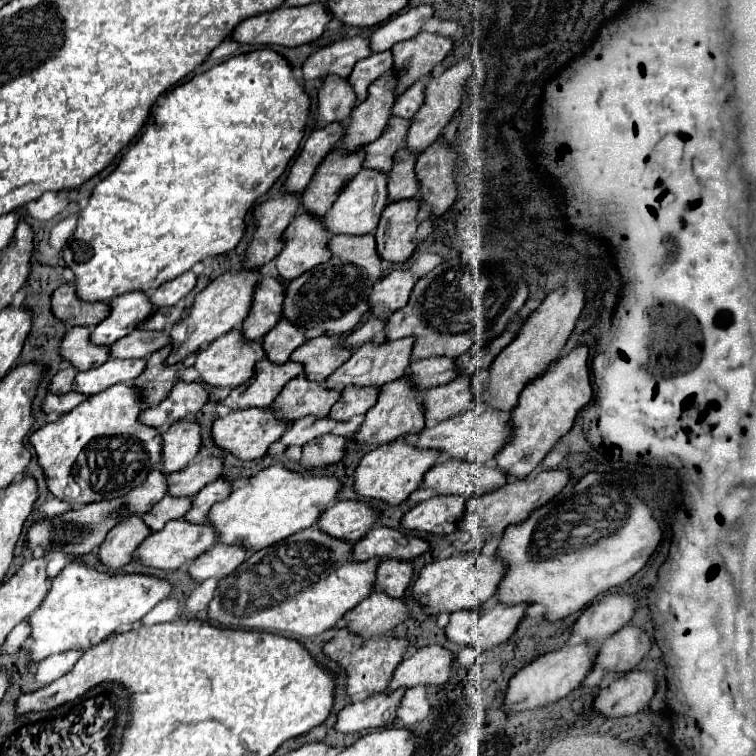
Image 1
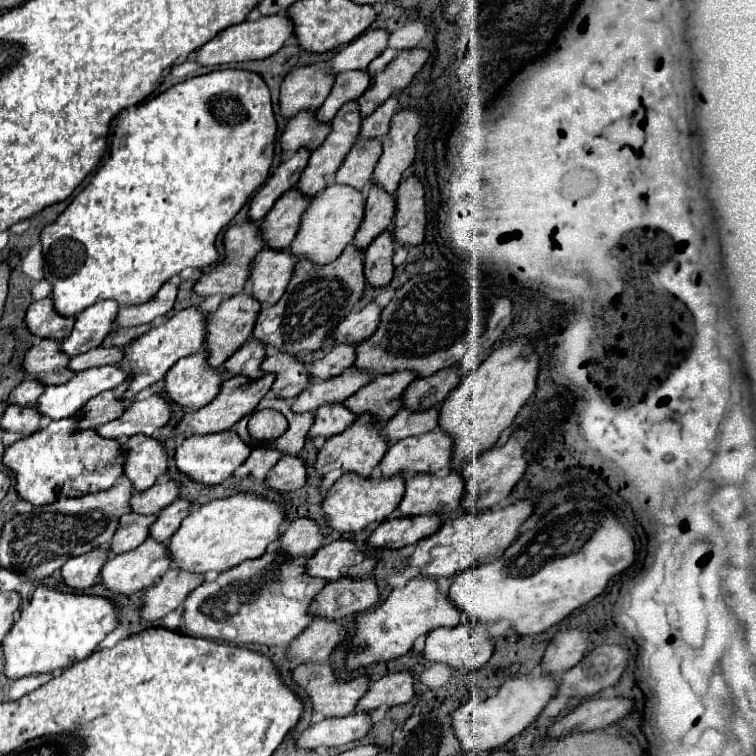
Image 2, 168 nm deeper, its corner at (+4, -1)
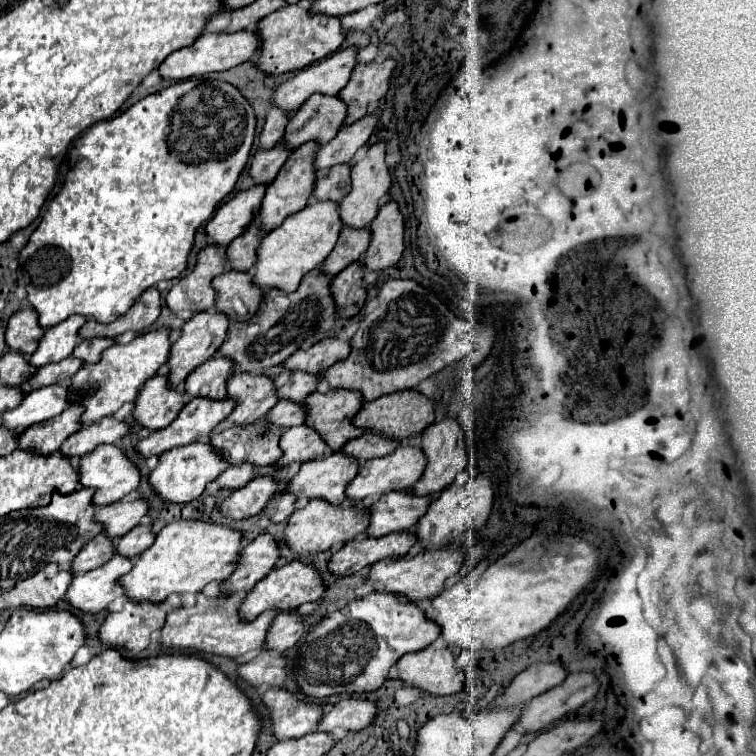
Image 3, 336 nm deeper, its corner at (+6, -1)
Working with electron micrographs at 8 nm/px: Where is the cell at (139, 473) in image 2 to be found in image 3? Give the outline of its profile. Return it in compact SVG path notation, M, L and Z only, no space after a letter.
M99 445L97 449L93 449L85 457L81 457L79 465L77 465L77 473L79 473L79 485L95 491L95 495L91 499L93 505L109 505L109 503L121 501L125 495L129 495L131 491L135 491L139 487L137 467L115 445Z

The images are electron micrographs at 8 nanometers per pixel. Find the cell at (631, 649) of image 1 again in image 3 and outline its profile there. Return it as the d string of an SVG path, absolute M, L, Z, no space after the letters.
M571 673L561 685L553 687L549 693L543 693L541 697L535 697L533 701L529 701L521 709L521 717L511 729L521 725L523 733L539 733L549 723L561 719L565 713L593 699L597 689L599 685L593 673Z

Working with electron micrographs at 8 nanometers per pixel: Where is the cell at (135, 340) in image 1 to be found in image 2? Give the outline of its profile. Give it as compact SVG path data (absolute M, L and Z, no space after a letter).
M97 347L91 349L83 355L77 355L69 361L69 367L73 371L83 371L89 367L99 367L99 365L115 365L121 363L125 357L125 349L123 347Z

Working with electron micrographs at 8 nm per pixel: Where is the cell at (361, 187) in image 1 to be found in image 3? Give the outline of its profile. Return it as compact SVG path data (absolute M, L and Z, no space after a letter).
M311 201L305 209L289 215L273 233L261 239L257 247L257 261L253 265L253 285L259 289L279 289L291 293L301 279L313 271L333 251L337 235L341 231L341 219L337 219L337 203Z

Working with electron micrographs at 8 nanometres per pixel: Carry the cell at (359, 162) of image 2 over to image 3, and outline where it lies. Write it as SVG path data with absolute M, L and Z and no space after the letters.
M337 165L327 173L319 175L313 187L311 197L317 201L341 201L349 191L349 165Z

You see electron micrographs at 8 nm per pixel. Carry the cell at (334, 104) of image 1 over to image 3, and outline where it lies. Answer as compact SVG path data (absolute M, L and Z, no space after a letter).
M281 143L269 151L257 151L247 163L247 173L253 179L253 185L269 185L277 177L281 165L287 161L291 151L281 149Z

